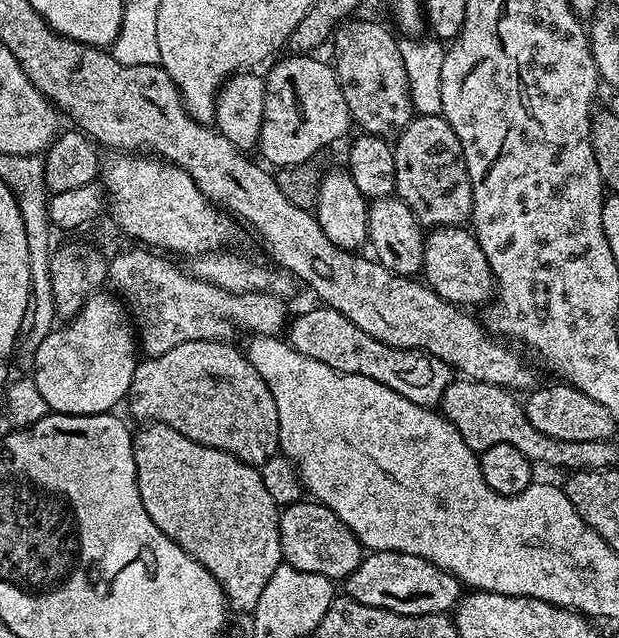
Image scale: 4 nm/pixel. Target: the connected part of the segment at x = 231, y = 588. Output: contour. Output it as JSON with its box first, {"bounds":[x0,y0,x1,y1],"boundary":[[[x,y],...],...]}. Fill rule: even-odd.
{"bounds":[134,423,282,612],"boundary":[[[148,423],[141,427],[144,428],[134,435],[134,465],[138,497],[142,497],[146,513],[150,513],[150,521],[216,578],[233,612],[255,611],[262,589],[266,589],[274,569],[282,562],[280,511],[266,485],[262,485],[259,470],[222,449],[198,445],[190,437],[182,437],[170,425]]]}

